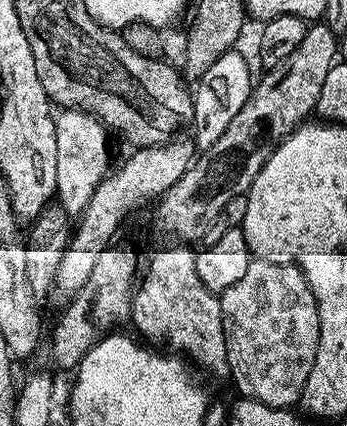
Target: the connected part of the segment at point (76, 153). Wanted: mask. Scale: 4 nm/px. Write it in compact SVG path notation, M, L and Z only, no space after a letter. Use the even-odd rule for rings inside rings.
M63 109L56 116L57 131L57 191L55 196L66 213L78 215L85 211L93 191L108 176L107 164L111 161L111 149L107 146L109 129L93 113L83 109Z

